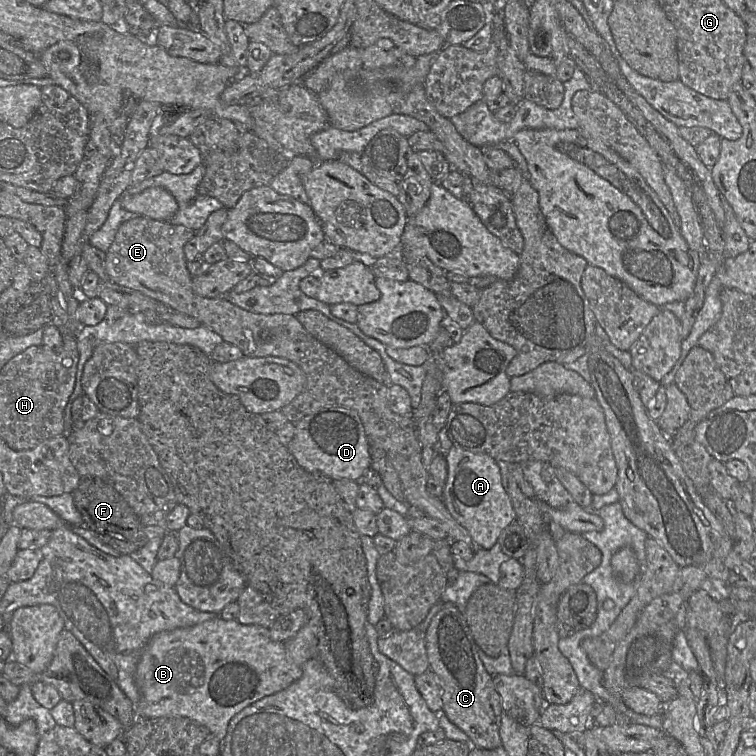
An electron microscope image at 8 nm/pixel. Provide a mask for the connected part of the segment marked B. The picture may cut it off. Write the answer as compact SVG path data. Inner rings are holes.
M217 616L214 619L196 624L190 627L175 628L154 634L145 645L141 658L137 664L135 682L141 694L140 702L134 707L135 720L139 718L154 717L185 717L189 718L206 728L211 737L218 740L224 739L230 720L242 709L254 702L275 694L296 681L302 675L302 666L294 664L287 656L284 643L276 642L269 635L269 628L260 625L241 624L237 620L224 620Z

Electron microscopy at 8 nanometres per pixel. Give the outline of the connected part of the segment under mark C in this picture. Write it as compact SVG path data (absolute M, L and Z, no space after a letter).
M441 603L440 610L435 614L426 630L426 648L430 670L435 673L441 687L443 713L470 738L472 747L492 750L502 746L499 730L505 712L502 707L501 696L495 688L494 676L486 670L480 659L479 646L466 617L455 604Z

